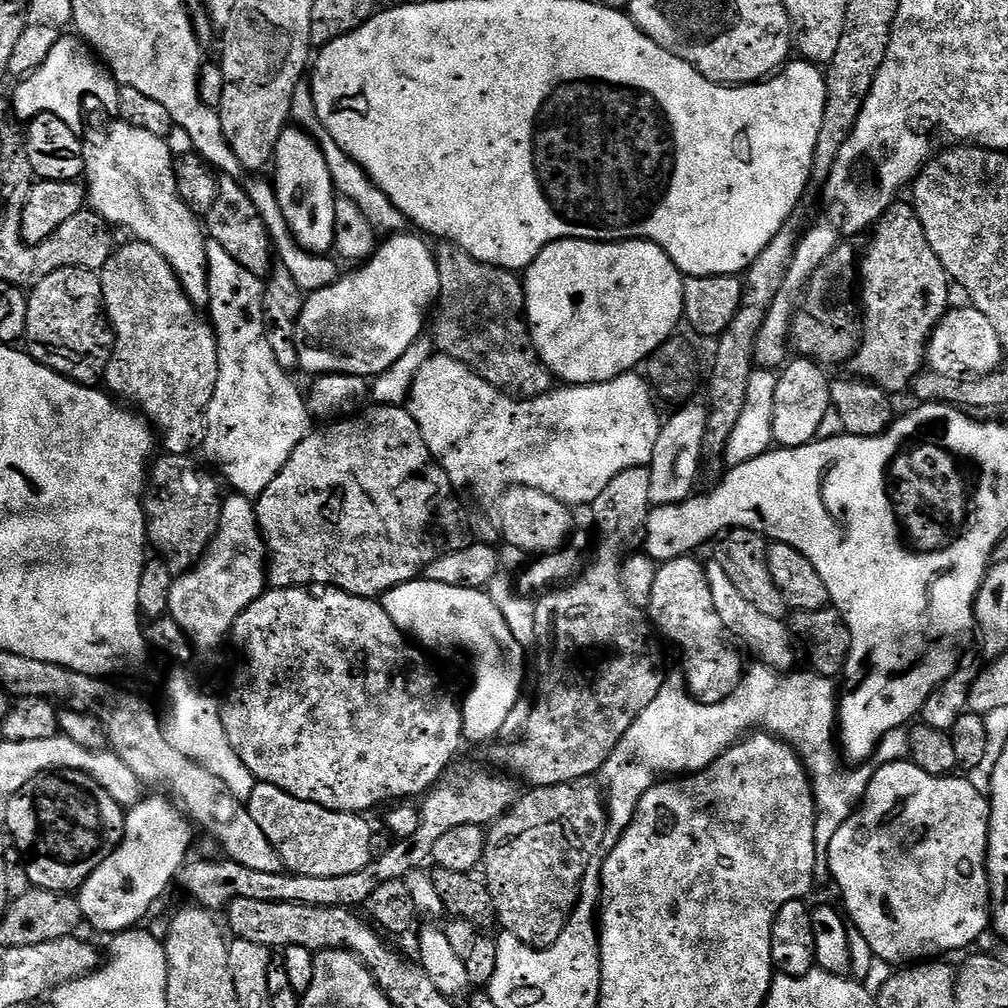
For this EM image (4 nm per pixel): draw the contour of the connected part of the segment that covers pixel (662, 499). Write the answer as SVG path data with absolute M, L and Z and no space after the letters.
M688 402L660 429L660 437L654 446L654 458L650 465L650 498L653 505L680 504L693 495L696 479L700 476L700 460L704 453L704 434L708 421L707 403Z

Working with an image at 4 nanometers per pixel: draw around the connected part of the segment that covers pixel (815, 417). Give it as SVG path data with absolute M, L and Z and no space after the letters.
M800 356L794 360L789 361L777 375L778 390L774 390L772 438L782 448L800 448L811 443L816 438L822 419L831 407L831 381L825 374L827 371L811 357Z

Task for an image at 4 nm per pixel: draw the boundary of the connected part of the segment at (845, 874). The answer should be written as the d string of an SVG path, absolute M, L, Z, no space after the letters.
M907 759L877 768L863 800L858 805L858 810L844 818L849 818L849 820L844 820L837 826L836 833L833 834L832 841L828 844L828 868L832 871L837 886L840 887L840 896L844 899L843 911L851 927L857 928L862 938L870 942L873 957L882 959L893 966L908 966L913 962L943 957L940 956L943 952L956 952L959 948L968 948L987 928L989 931L992 891L988 885L988 819L991 813L989 797L979 792L972 785L971 779L964 777L963 780L960 774L935 776Z

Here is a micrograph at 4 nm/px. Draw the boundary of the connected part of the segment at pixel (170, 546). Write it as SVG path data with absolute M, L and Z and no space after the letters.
M157 455L146 473L146 487L142 497L144 519L148 525L147 543L156 547L155 555L174 574L188 572L196 564L208 548L209 541L216 535L216 528L220 524L222 495L220 496L220 488L216 485L217 477L207 467L199 468L192 459L191 455Z

